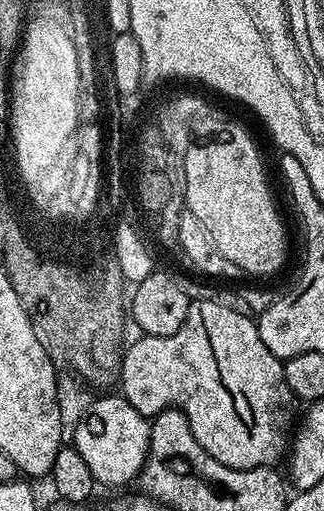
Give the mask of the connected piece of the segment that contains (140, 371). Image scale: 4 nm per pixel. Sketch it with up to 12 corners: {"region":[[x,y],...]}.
{"region":[[192,301],[124,349],[122,397],[229,468],[288,453],[297,399],[254,317]]}

